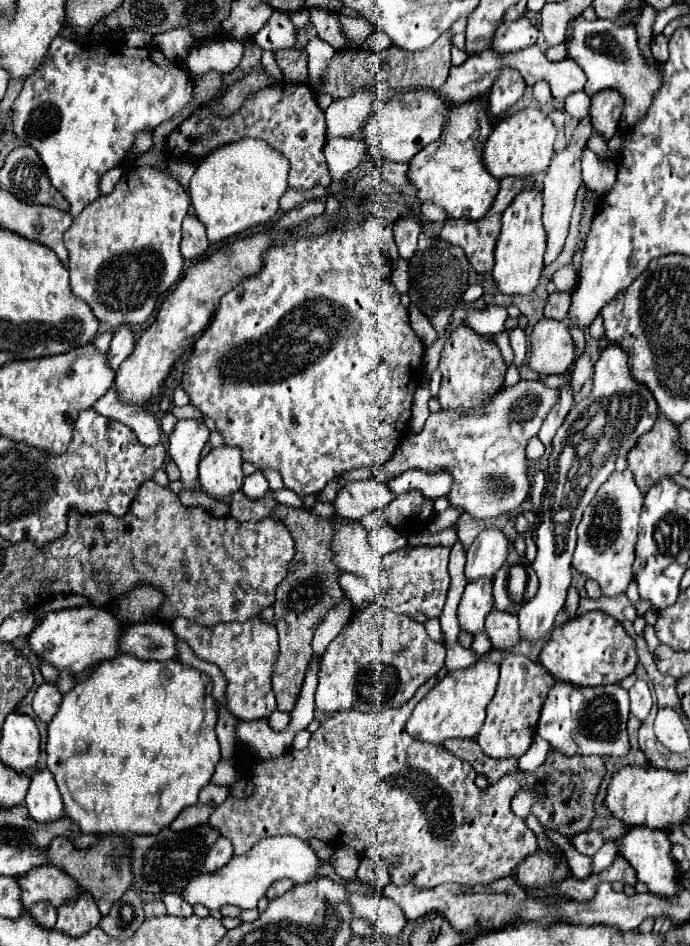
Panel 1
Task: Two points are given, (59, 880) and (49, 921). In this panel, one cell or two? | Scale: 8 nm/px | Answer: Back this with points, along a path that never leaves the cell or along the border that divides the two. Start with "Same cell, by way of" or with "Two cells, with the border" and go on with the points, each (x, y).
Two cells, with the border (29, 909), (32, 906), (34, 906), (35, 903), (38, 902), (51, 903), (52, 906), (58, 908)

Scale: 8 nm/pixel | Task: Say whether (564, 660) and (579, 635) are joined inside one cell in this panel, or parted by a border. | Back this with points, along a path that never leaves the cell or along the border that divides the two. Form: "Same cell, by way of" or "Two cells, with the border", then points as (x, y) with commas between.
Same cell, by way of (572, 648)

